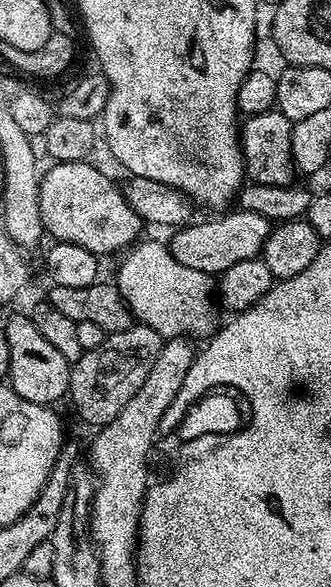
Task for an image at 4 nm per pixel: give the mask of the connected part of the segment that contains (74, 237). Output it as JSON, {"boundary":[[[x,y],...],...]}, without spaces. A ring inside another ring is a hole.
{"boundary":[[[91,161],[58,162],[49,165],[48,171],[43,171],[39,179],[41,223],[53,239],[78,244],[91,254],[105,256],[104,254],[112,254],[115,250],[123,251],[131,247],[141,237],[142,223],[138,212],[134,212],[125,200],[123,189],[119,185],[115,186],[98,167],[92,165]]]}

